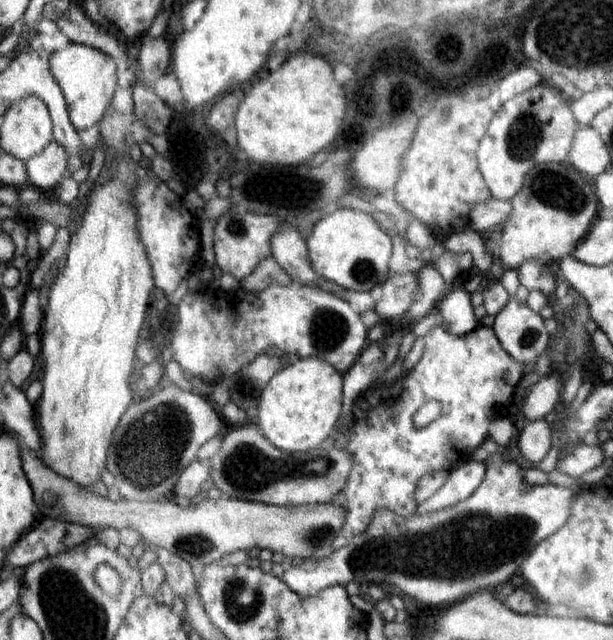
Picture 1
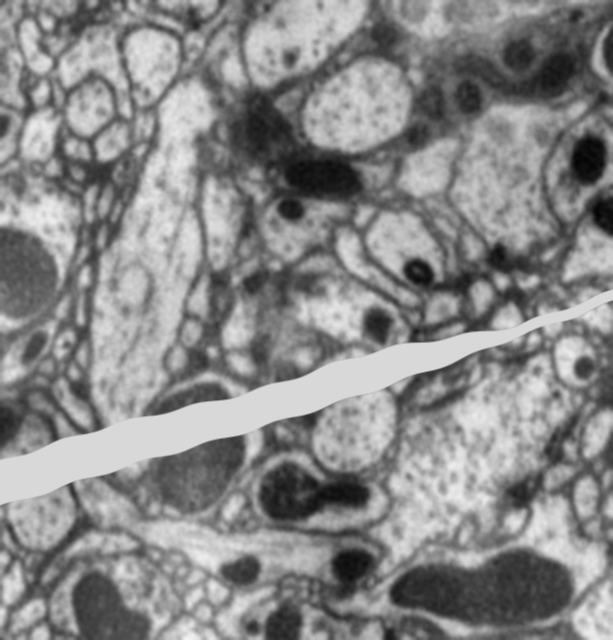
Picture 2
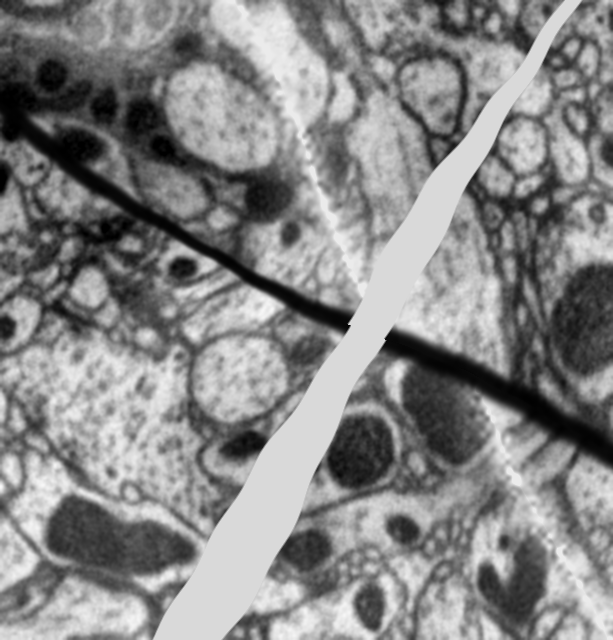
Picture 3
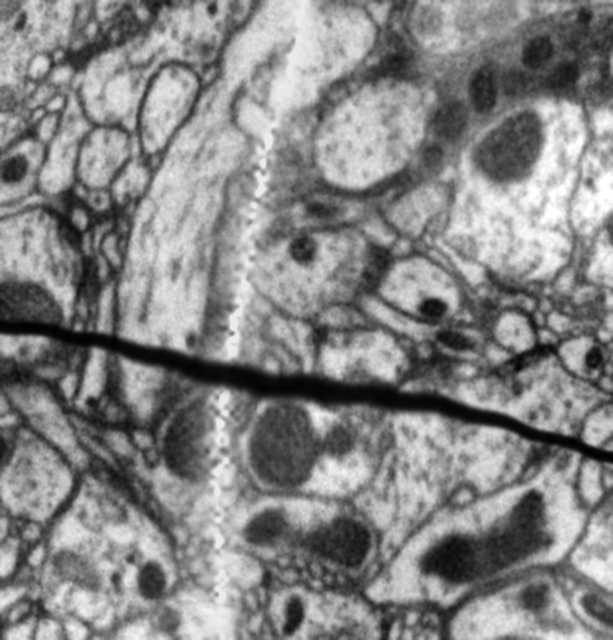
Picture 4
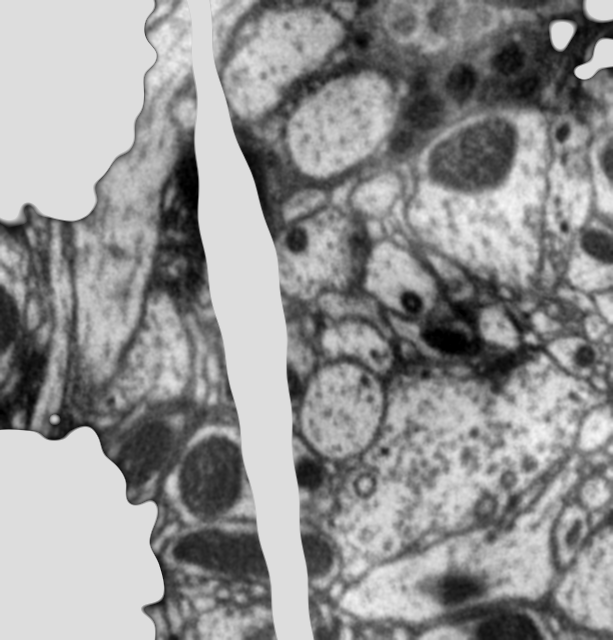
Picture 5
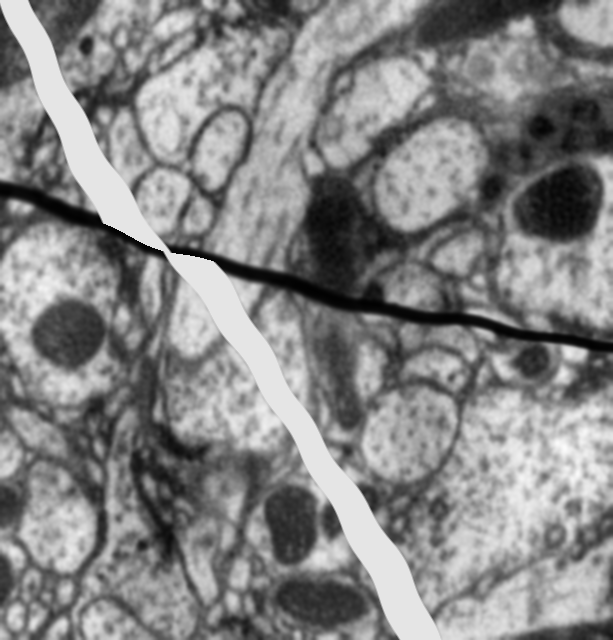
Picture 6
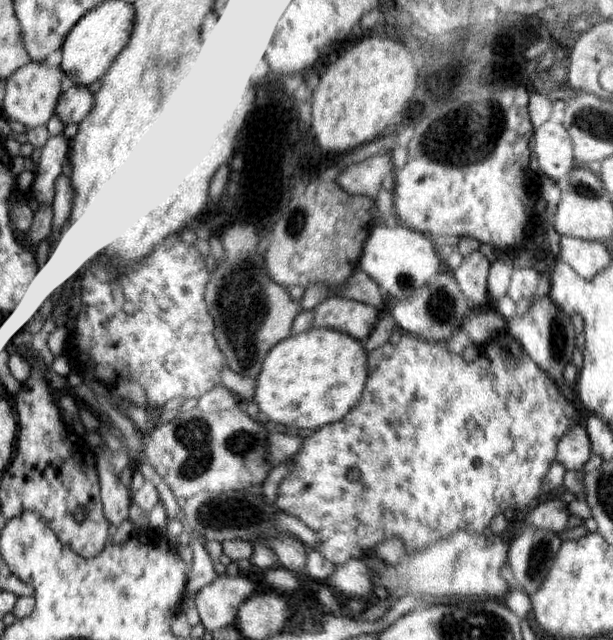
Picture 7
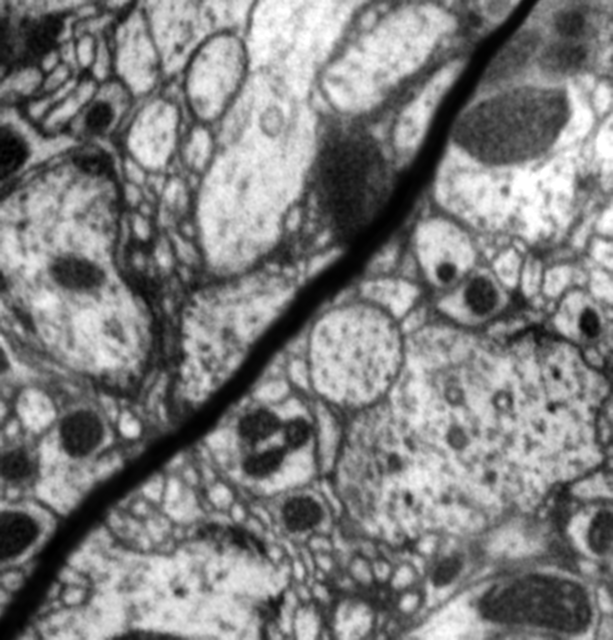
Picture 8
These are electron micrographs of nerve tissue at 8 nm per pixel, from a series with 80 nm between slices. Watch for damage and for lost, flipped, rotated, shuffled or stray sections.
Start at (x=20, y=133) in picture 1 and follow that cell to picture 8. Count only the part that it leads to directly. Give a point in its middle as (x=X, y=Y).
(x=153, y=135)

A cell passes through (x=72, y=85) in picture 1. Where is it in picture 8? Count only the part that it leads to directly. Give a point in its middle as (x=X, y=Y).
(x=217, y=70)

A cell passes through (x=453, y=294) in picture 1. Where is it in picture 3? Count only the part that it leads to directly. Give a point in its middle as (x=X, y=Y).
(x=89, y=288)

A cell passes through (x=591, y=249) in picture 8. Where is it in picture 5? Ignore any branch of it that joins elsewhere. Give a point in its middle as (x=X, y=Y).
(x=612, y=305)

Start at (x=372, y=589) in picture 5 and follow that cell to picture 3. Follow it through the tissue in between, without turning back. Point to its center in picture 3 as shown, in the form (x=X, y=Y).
(x=74, y=526)

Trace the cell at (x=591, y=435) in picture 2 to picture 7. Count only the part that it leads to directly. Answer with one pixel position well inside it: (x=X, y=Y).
(x=574, y=450)

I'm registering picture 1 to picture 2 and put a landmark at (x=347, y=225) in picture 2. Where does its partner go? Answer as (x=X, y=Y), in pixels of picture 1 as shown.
(x=298, y=237)

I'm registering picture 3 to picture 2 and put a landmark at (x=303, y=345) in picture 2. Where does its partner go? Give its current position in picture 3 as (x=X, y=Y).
(x=298, y=323)

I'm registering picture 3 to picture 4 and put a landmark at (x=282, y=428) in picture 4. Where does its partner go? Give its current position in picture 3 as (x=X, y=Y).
(x=367, y=435)

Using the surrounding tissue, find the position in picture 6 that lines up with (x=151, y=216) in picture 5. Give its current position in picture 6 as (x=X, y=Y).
(x=274, y=261)

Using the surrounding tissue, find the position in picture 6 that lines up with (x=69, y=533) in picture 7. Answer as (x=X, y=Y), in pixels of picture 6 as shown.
(x=156, y=616)

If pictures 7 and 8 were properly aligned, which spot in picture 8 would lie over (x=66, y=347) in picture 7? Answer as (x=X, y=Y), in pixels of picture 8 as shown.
(x=172, y=393)

